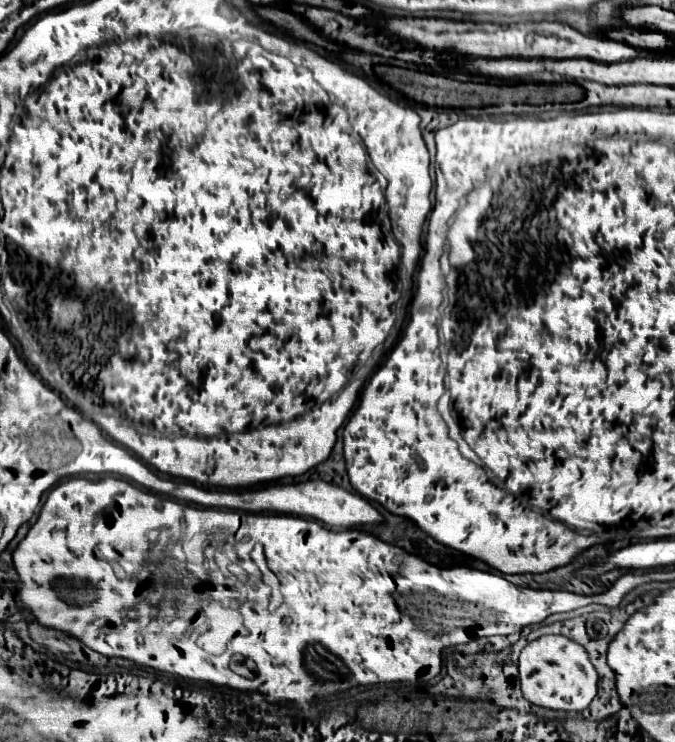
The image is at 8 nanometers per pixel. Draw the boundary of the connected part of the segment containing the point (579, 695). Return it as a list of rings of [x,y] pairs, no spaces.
[[[542,636],[520,652],[520,682],[524,698],[542,708],[580,712],[596,696],[598,674],[590,664],[586,650],[566,636]]]

